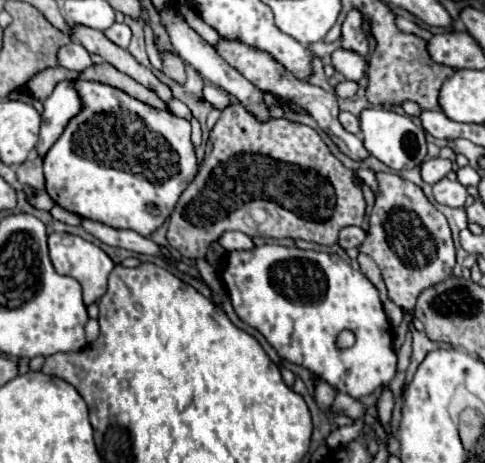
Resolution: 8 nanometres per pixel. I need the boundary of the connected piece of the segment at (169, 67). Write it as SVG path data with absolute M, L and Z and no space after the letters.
M162 51L160 57L162 57L162 71L168 77L172 77L174 81L184 83L186 81L186 71L184 71L182 57L178 53L174 53L174 51Z

